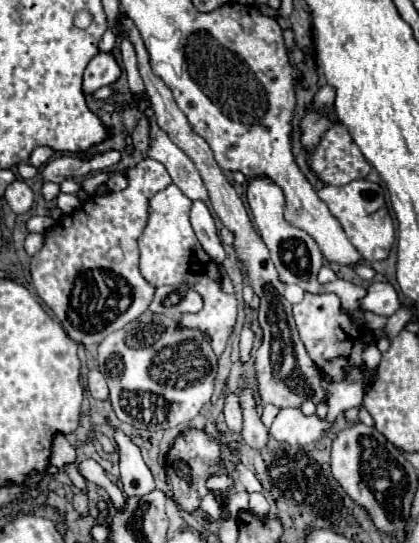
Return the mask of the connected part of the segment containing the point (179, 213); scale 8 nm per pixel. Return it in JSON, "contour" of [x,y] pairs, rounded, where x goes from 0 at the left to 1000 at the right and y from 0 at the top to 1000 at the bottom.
{"contour":[[[418,341],[394,344],[375,359],[356,366],[356,403],[332,436],[332,499],[351,521],[365,525],[422,525],[422,521],[461,521],[470,540],[484,551],[484,569],[475,576],[432,580],[427,595],[442,606],[470,606],[499,621],[499,632],[523,657],[542,635],[547,617],[561,602],[566,584],[566,551],[561,543],[542,543],[527,532],[527,503],[523,492],[494,473],[494,484],[480,484],[470,473],[475,444],[451,411],[456,366],[437,359],[437,352]]]}

